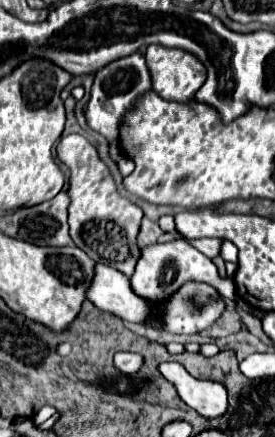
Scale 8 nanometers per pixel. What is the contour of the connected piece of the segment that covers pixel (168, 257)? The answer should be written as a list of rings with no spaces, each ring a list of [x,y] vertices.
[[[173,240],[173,242],[165,242],[165,244],[157,242],[157,244],[141,248],[141,256],[139,256],[135,272],[131,276],[131,286],[139,296],[151,296],[151,300],[163,300],[165,296],[175,292],[179,288],[179,284],[185,284],[185,280],[207,282],[216,288],[223,297],[230,300],[237,298],[234,280],[229,277],[221,278],[217,272],[217,266],[211,262],[211,258],[197,252],[193,246],[185,244],[185,240]]]

